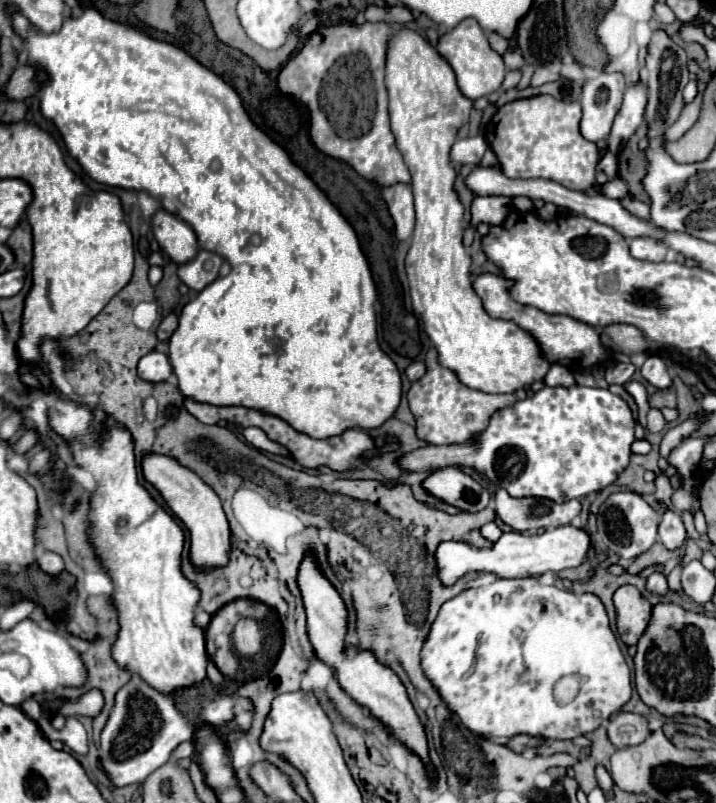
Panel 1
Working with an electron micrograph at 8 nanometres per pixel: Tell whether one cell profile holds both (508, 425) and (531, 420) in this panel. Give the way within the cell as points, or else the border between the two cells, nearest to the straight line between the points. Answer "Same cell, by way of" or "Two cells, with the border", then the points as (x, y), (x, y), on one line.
Same cell, by way of (529, 432), (534, 421)

